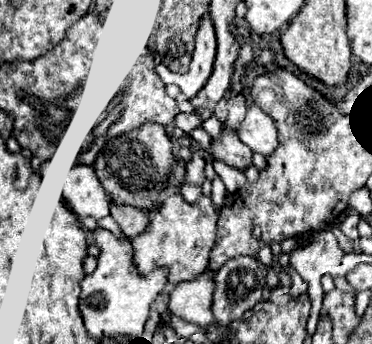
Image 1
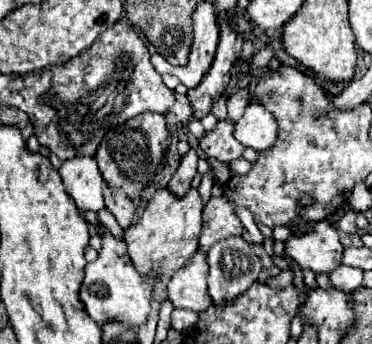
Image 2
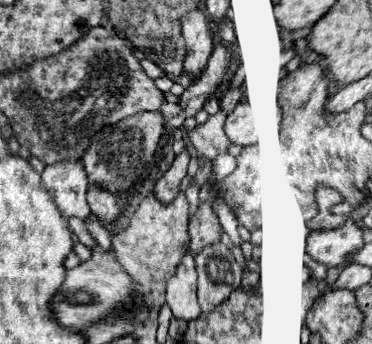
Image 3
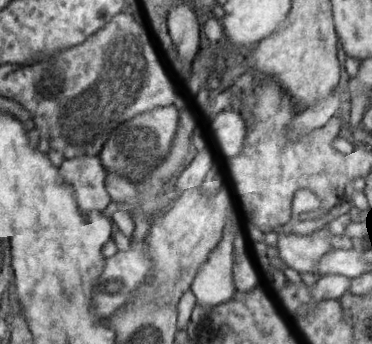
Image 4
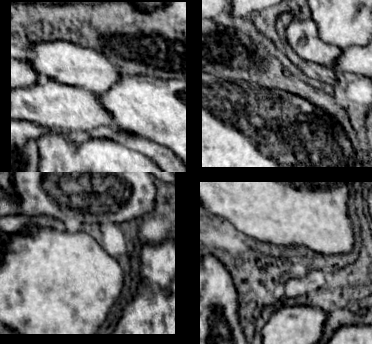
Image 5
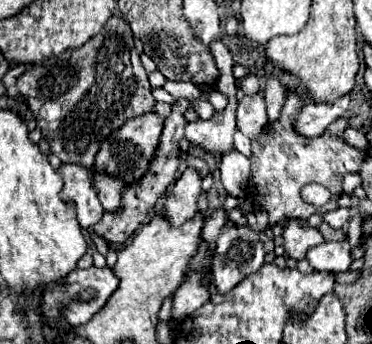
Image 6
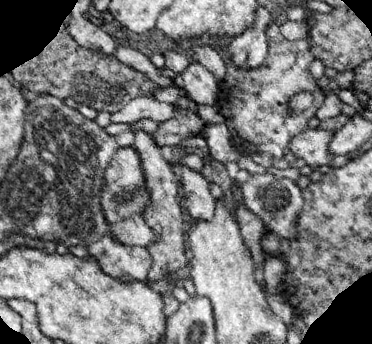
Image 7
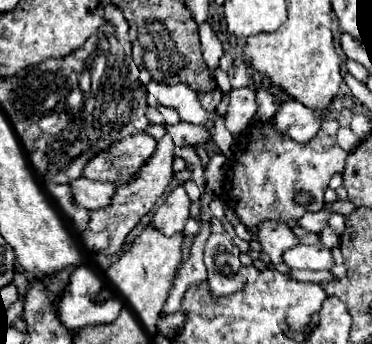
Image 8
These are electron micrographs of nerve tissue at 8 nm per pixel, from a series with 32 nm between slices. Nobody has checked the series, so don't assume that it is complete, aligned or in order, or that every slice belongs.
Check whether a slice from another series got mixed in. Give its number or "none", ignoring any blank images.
5

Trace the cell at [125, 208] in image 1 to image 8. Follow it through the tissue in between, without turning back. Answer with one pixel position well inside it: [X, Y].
[94, 193]

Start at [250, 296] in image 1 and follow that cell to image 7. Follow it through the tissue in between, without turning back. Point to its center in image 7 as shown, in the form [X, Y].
[278, 201]

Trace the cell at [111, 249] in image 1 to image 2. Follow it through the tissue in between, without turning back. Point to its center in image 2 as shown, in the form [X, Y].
[113, 290]

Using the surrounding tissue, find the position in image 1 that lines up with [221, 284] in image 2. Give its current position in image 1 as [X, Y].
[227, 299]

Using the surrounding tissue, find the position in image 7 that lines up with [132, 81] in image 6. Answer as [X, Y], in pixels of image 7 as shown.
[87, 137]

